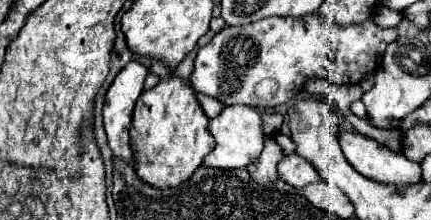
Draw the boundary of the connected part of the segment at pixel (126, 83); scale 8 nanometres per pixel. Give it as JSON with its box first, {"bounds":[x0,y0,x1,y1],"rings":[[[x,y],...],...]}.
{"bounds":[104,61,148,165],"rings":[[[130,61],[114,79],[114,83],[110,85],[108,93],[106,93],[106,103],[104,103],[104,129],[108,135],[108,145],[112,149],[112,155],[116,159],[128,161],[130,165],[134,165],[134,151],[132,151],[132,143],[130,143],[130,127],[132,127],[132,113],[134,113],[134,105],[138,101],[138,97],[144,91],[144,79],[148,75],[148,69],[138,63],[138,61]]]}

